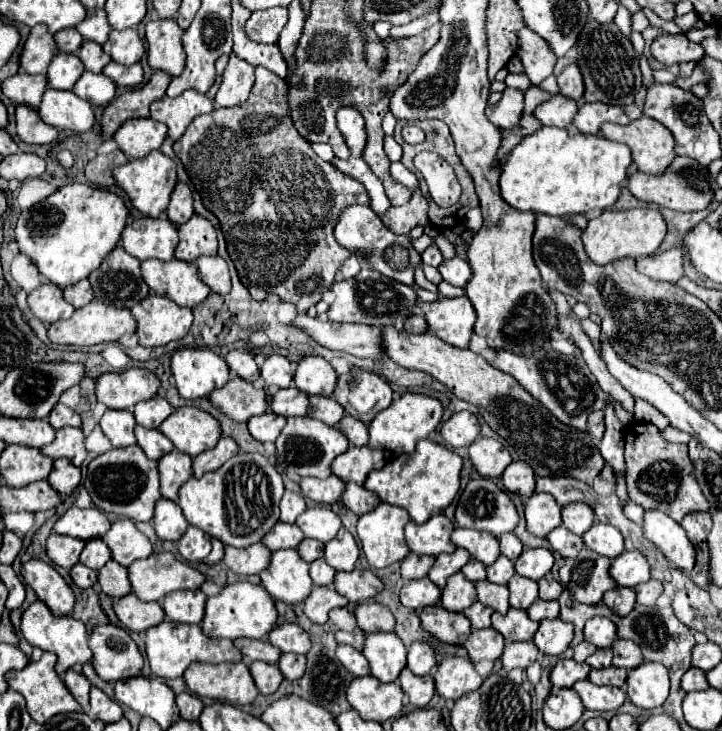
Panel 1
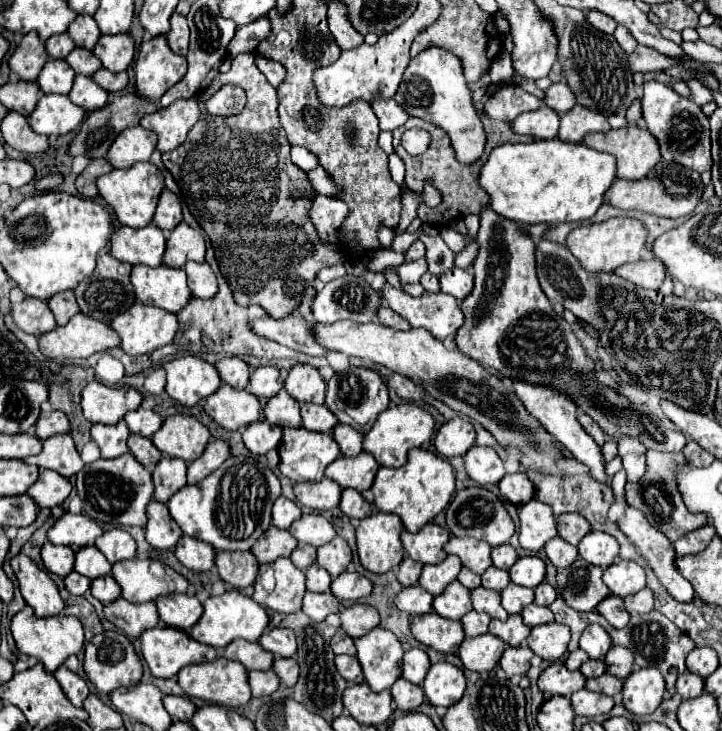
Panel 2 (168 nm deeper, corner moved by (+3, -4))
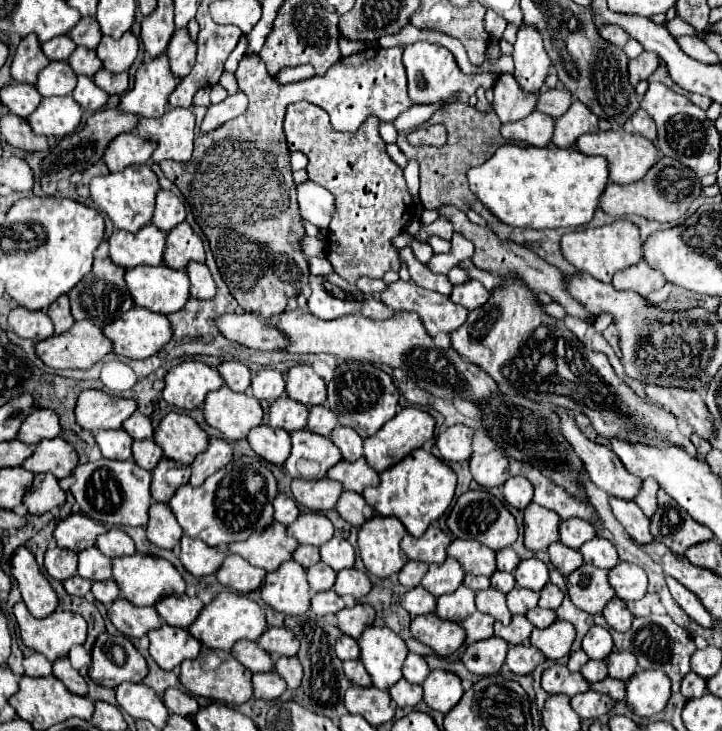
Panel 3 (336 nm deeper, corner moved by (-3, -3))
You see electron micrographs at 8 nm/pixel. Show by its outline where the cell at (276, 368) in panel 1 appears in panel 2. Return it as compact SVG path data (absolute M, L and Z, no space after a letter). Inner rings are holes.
M259 366L249 378L249 390L257 398L271 398L283 388L283 378L273 366Z

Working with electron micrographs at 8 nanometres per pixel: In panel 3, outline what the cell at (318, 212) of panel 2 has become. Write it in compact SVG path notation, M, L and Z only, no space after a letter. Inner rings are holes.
M305 181L301 185L297 185L297 193L299 193L299 207L301 207L301 217L313 225L317 225L321 231L325 231L329 227L329 219L333 217L333 195L313 183L313 181Z

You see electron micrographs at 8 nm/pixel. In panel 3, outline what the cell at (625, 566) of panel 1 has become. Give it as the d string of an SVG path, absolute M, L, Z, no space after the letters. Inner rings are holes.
M617 563L609 571L609 583L623 601L641 599L647 593L647 575L635 563Z

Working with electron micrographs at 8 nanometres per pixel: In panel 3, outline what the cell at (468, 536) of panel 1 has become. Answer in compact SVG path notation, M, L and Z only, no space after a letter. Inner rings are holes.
M455 539L449 545L447 555L459 559L463 569L471 575L491 577L495 571L495 551L475 539Z

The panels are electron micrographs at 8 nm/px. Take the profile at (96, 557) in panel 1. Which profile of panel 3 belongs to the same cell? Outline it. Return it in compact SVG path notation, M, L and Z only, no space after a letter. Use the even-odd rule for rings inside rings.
M89 547L79 553L77 573L91 581L107 581L111 579L111 559L105 557L97 547Z

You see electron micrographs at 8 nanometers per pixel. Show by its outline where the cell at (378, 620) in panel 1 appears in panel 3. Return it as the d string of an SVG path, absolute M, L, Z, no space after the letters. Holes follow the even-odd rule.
M357 603L355 607L351 607L351 609L341 609L341 611L337 613L337 627L339 627L345 635L349 635L349 637L353 637L353 639L359 639L361 633L375 623L375 617L377 617L377 615L375 615L375 609L373 609L371 605L367 605L367 603Z

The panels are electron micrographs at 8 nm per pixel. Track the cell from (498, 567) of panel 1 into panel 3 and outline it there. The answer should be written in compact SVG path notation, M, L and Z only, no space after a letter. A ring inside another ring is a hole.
M495 571L491 575L491 587L499 589L503 593L509 593L515 587L515 577L511 573L505 573L505 571Z

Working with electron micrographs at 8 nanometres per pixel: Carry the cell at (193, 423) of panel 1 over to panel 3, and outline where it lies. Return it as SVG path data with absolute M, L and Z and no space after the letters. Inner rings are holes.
M169 413L153 435L167 459L191 465L193 459L209 445L209 435L185 413Z

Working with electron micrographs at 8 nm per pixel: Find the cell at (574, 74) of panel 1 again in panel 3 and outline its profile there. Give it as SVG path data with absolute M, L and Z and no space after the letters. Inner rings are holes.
M549 89L545 93L539 95L539 101L537 101L537 111L541 113L547 113L551 115L553 119L561 117L573 103L573 97L569 95L569 91L565 89Z

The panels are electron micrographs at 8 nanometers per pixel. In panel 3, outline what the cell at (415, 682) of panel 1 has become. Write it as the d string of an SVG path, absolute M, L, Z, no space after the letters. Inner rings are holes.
M401 679L389 689L389 695L397 703L397 707L415 707L423 699L423 687Z

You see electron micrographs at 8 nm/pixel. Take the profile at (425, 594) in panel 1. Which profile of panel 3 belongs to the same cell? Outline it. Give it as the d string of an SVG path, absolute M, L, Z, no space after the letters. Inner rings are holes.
M421 585L415 589L409 589L403 597L401 597L401 605L403 609L415 617L415 615L423 615L423 613L431 613L435 611L435 597L429 595L429 591L425 591Z

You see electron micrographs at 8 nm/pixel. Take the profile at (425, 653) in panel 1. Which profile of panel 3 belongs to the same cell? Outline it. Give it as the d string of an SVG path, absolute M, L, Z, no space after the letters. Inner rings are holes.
M409 653L405 659L405 665L403 665L403 677L409 683L423 683L427 679L427 675L429 675L427 661L417 653Z

